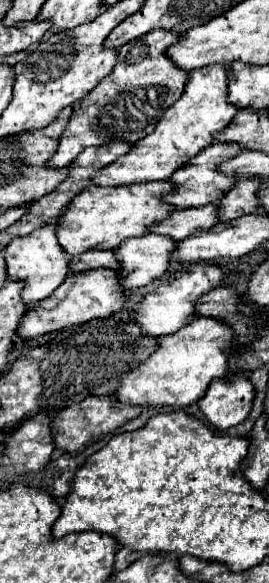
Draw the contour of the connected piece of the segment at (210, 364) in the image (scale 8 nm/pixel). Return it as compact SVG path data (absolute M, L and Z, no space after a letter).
M193 318L181 330L161 336L159 350L155 350L147 362L143 362L137 370L127 372L117 390L115 398L123 404L135 406L189 406L203 398L207 386L215 378L223 378L229 374L225 348L233 346L231 328L213 318Z

